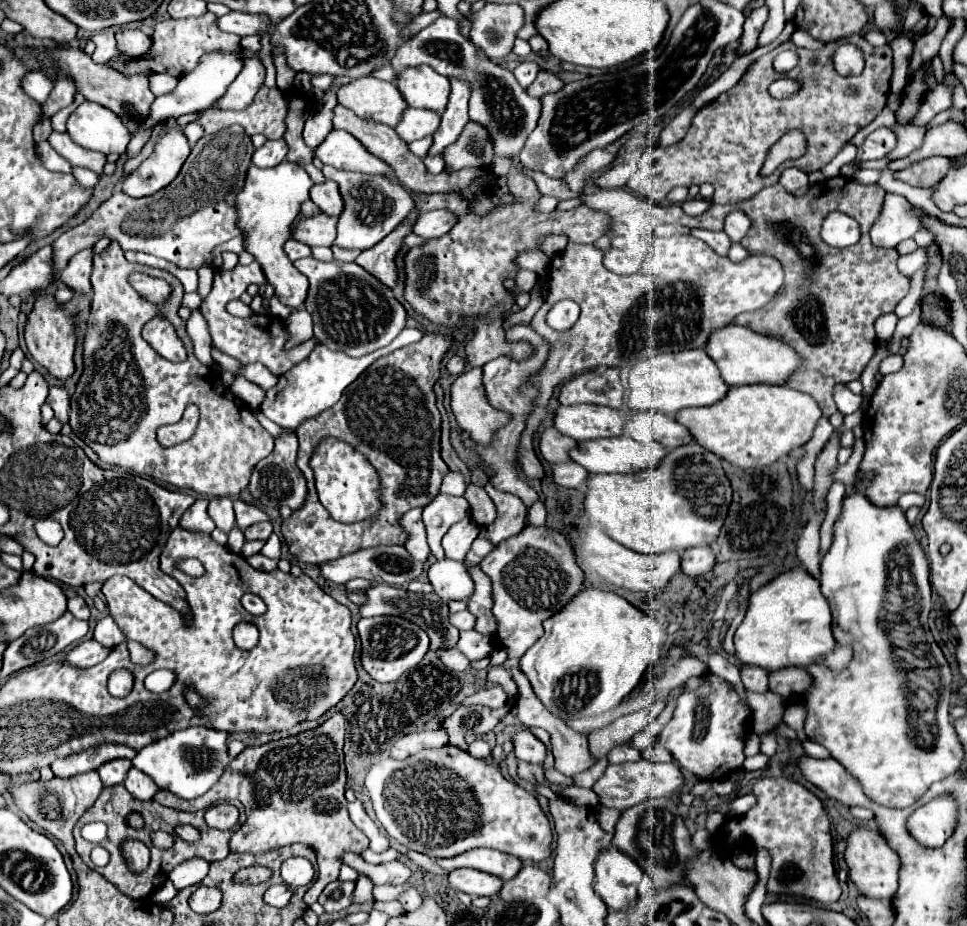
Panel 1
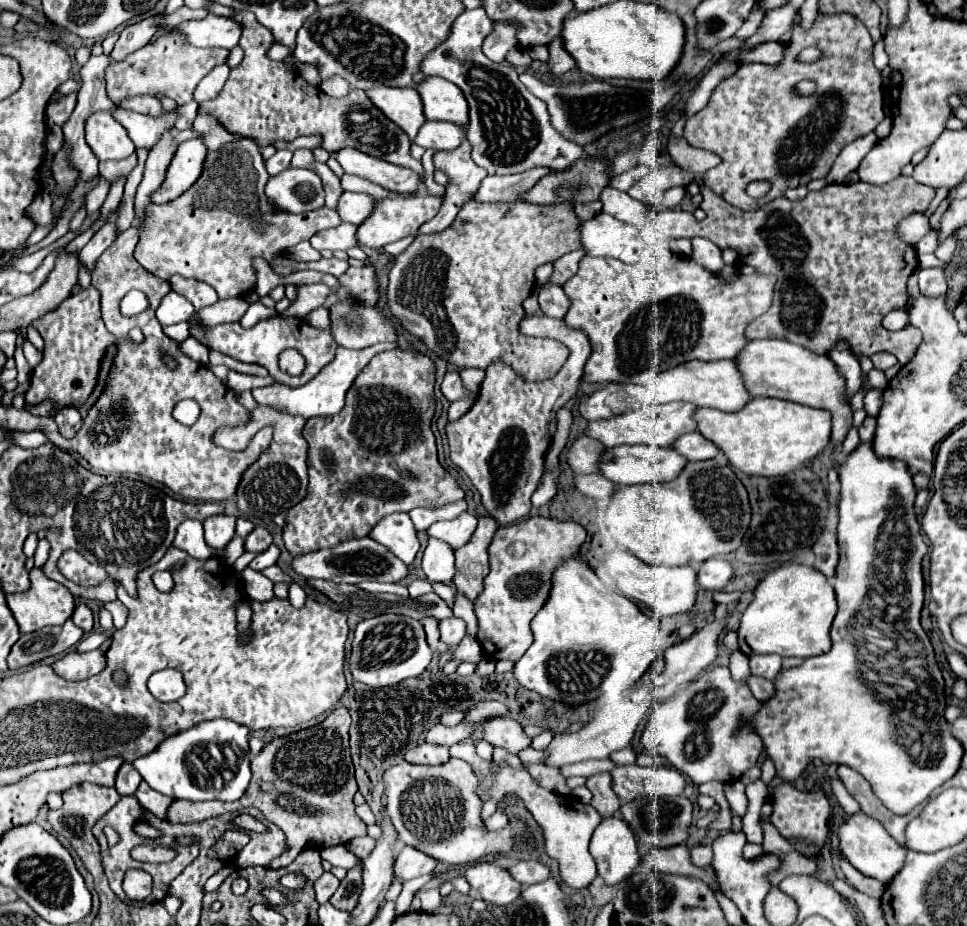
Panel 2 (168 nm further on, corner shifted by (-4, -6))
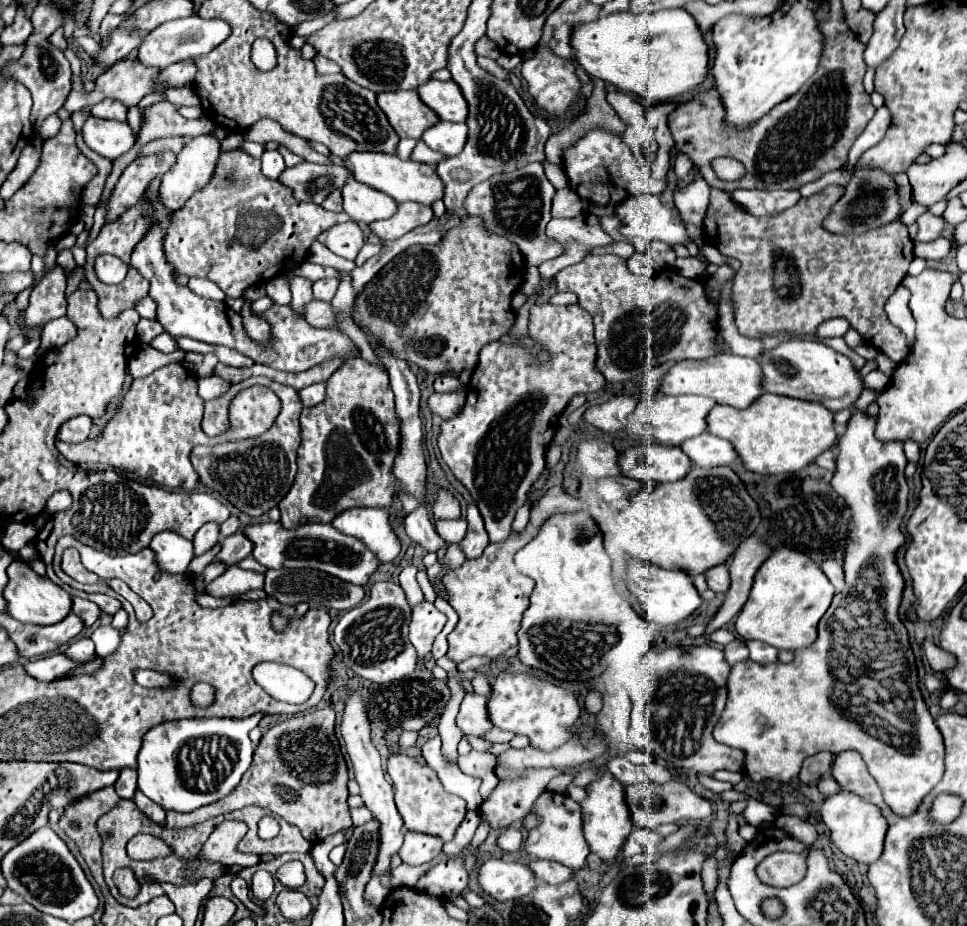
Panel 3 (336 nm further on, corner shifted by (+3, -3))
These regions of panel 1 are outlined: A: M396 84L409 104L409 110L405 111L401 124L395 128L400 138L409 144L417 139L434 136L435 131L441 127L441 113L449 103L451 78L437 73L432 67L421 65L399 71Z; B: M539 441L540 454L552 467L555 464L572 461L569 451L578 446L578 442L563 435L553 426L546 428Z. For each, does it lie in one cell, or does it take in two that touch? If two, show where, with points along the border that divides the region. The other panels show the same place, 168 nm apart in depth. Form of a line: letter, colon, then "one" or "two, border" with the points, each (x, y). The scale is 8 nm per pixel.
A: two, border (409, 107), (434, 110), (440, 114)
B: one

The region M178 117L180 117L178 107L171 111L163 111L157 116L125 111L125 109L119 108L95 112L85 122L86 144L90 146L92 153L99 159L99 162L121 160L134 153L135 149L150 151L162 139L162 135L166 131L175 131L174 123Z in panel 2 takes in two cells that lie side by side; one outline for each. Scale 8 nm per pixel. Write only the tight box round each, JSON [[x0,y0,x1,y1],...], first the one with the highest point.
[[113,107,180,151],[85,110,136,162]]

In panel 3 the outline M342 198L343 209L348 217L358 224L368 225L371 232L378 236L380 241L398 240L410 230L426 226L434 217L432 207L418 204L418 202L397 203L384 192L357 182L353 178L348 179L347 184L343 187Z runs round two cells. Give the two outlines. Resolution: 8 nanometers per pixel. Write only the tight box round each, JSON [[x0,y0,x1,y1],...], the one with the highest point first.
[[342,179,398,225],[368,202,433,241]]

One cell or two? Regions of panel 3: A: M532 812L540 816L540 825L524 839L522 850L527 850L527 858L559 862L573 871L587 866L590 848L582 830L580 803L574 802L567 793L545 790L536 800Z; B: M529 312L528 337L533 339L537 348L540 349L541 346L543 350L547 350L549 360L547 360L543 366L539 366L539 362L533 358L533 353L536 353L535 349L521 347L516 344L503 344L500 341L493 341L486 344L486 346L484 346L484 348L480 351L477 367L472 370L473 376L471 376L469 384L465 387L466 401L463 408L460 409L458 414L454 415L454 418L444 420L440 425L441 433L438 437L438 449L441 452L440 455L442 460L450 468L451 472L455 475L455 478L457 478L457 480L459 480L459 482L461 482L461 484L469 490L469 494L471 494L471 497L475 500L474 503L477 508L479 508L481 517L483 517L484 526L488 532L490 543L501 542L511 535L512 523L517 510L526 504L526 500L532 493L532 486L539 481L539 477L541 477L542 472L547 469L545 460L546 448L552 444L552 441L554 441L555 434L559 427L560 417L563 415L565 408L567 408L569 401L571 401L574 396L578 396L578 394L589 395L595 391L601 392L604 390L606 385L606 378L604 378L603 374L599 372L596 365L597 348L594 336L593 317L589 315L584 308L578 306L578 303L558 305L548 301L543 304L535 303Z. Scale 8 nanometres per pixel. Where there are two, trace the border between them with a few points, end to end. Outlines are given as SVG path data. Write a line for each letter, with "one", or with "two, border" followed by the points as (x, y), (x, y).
A: one
B: one

